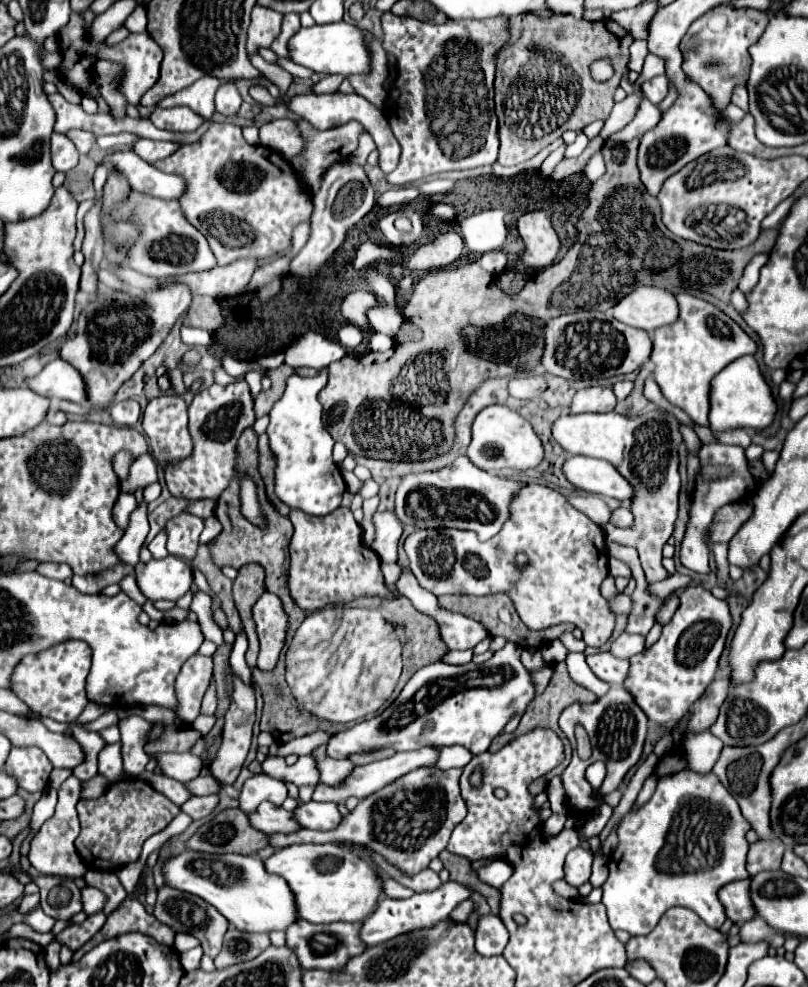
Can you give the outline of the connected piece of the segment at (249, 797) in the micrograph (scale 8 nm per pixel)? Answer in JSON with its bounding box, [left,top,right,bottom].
[239,773,287,815]

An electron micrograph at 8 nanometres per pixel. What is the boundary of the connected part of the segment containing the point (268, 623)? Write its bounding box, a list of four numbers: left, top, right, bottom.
[253,593,287,671]

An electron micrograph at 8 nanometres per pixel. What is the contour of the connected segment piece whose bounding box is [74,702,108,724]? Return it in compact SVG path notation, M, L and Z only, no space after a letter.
M88 703L83 713L74 721L74 723L83 723L92 722L100 717L108 708L103 705L97 705L94 703Z

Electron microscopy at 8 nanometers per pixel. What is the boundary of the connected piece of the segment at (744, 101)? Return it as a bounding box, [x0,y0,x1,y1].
[731,87,749,113]

